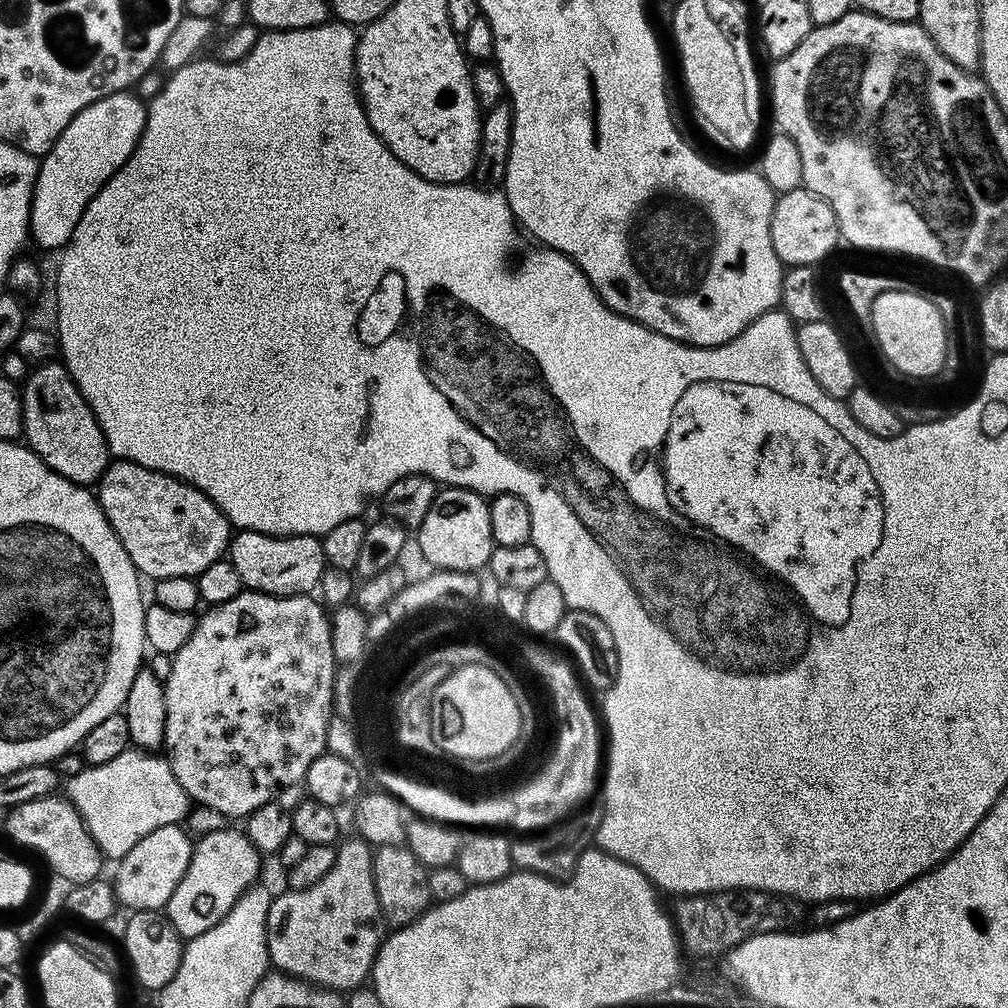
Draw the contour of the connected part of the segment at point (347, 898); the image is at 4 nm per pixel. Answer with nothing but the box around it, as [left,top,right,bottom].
[266,840,386,994]

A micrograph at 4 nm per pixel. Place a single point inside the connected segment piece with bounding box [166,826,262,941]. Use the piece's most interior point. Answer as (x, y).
(224, 863)

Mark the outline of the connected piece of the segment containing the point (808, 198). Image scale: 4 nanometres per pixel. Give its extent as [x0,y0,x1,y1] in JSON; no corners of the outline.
[772,186,840,266]

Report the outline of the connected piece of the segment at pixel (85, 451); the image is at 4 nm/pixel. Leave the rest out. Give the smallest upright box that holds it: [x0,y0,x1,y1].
[20,362,108,485]

